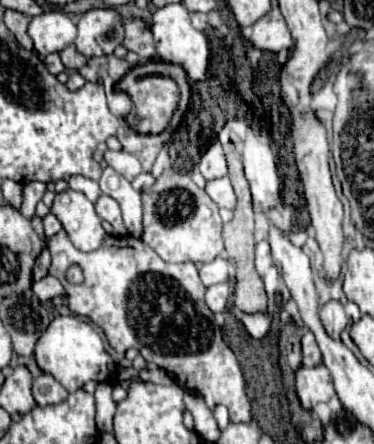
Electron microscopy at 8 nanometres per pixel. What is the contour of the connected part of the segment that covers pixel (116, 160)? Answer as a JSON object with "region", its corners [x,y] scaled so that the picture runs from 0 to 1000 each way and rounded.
{"region":[[[289,338],[278,347],[278,360],[289,365],[289,374],[299,374],[316,392],[326,392],[332,401],[342,405],[358,405],[374,387],[380,387],[380,374],[369,365],[369,356],[358,356],[358,347],[342,347],[342,342],[299,342]]]}

